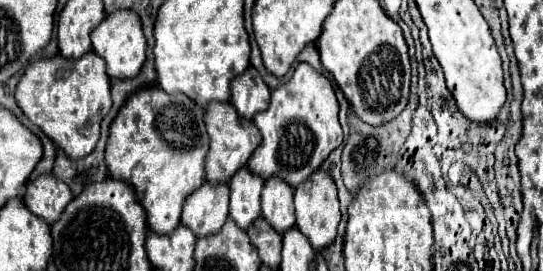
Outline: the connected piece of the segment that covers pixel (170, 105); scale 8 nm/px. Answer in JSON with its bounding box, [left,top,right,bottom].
[106,87,208,233]

